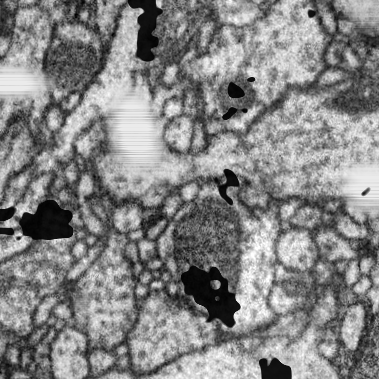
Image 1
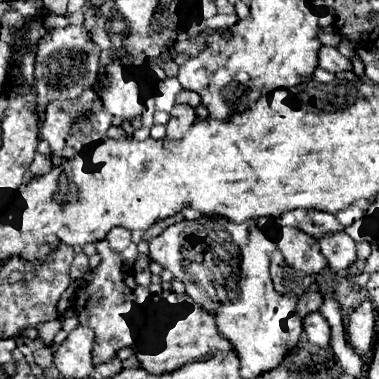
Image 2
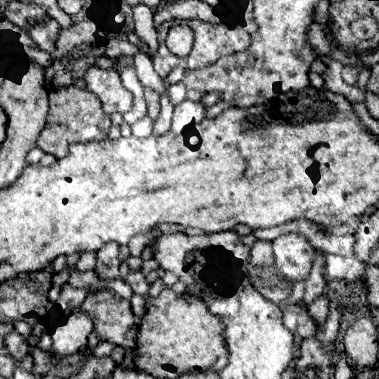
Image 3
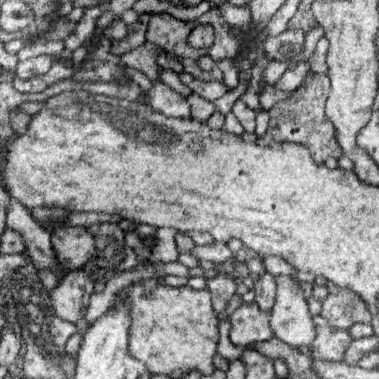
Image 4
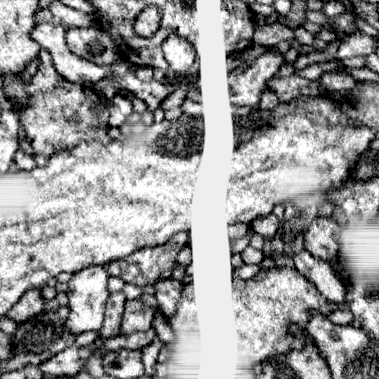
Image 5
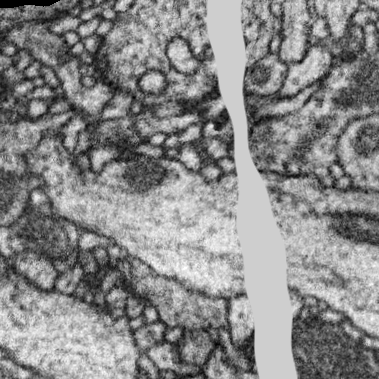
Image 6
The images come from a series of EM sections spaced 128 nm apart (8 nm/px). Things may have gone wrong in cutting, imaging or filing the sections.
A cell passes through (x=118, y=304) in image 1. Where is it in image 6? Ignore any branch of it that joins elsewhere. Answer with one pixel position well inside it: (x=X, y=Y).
(x=196, y=347)

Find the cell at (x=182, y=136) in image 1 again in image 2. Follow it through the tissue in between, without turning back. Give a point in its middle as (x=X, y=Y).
(x=182, y=115)

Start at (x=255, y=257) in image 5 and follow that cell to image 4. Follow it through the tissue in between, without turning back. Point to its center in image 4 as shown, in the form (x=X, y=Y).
(x=166, y=251)

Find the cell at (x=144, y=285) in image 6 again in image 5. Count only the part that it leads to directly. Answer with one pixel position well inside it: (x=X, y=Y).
(x=145, y=268)

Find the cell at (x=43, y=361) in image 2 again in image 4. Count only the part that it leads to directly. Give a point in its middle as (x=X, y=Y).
(x=362, y=347)

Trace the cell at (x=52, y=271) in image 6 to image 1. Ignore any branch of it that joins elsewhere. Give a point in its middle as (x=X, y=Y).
(x=297, y=251)

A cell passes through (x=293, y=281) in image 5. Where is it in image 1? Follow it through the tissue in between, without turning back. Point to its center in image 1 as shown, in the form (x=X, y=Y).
(x=162, y=333)

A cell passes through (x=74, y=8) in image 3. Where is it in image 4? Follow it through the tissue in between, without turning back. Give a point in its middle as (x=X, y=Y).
(x=351, y=19)

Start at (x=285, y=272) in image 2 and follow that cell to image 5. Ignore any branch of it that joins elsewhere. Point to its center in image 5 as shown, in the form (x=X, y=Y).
(x=298, y=214)

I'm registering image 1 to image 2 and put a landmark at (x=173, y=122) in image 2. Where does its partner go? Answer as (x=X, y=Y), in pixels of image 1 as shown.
(x=183, y=117)

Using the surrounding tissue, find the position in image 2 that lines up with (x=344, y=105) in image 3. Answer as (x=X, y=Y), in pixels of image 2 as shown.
(x=349, y=95)

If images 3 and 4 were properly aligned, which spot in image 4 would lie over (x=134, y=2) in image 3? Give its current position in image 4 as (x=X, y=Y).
(x=250, y=3)

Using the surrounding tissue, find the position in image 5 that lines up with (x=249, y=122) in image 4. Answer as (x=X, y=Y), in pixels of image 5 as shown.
(x=124, y=120)

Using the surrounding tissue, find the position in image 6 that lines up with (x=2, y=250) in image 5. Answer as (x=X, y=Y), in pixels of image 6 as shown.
(x=370, y=274)

